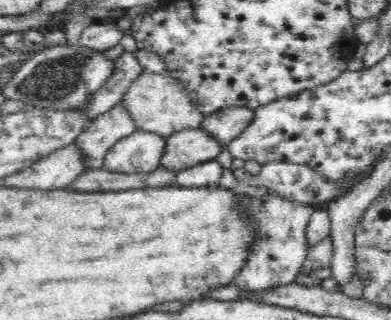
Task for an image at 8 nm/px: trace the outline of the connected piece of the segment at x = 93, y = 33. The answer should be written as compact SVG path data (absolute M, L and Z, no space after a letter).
M116 22L94 23L81 31L78 42L88 48L105 51L120 44L124 36L132 34L131 29L121 29Z

